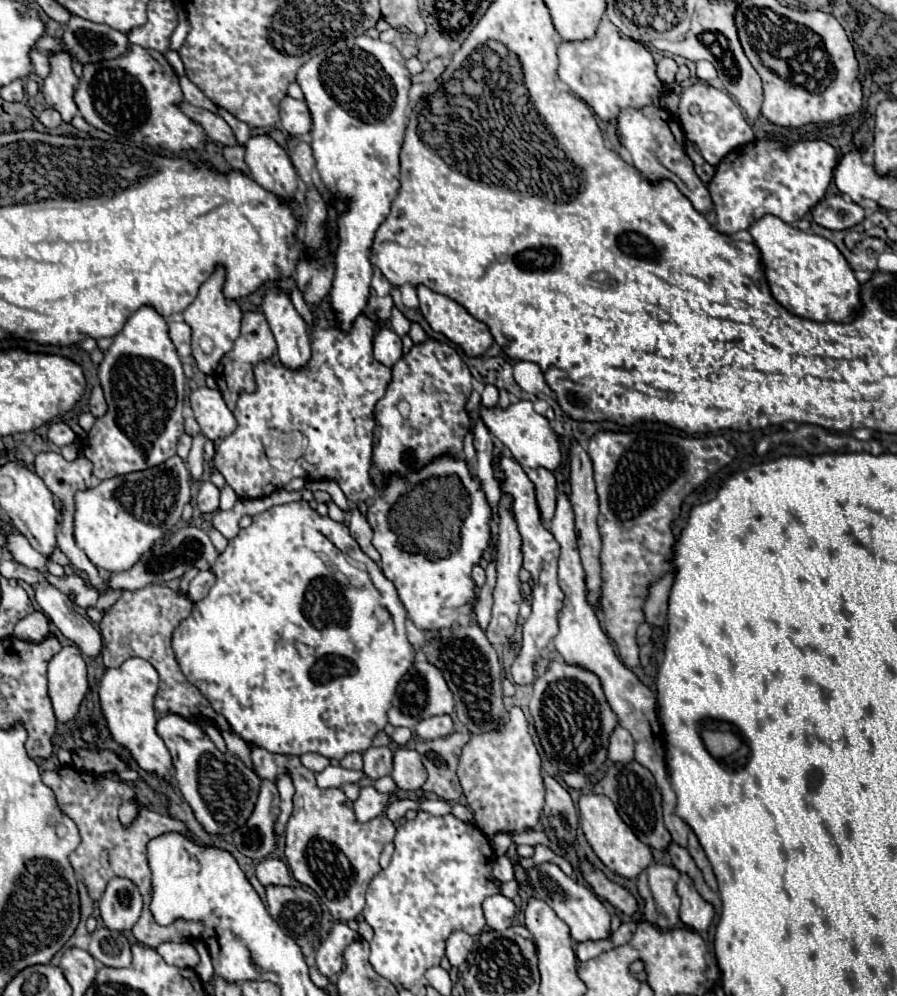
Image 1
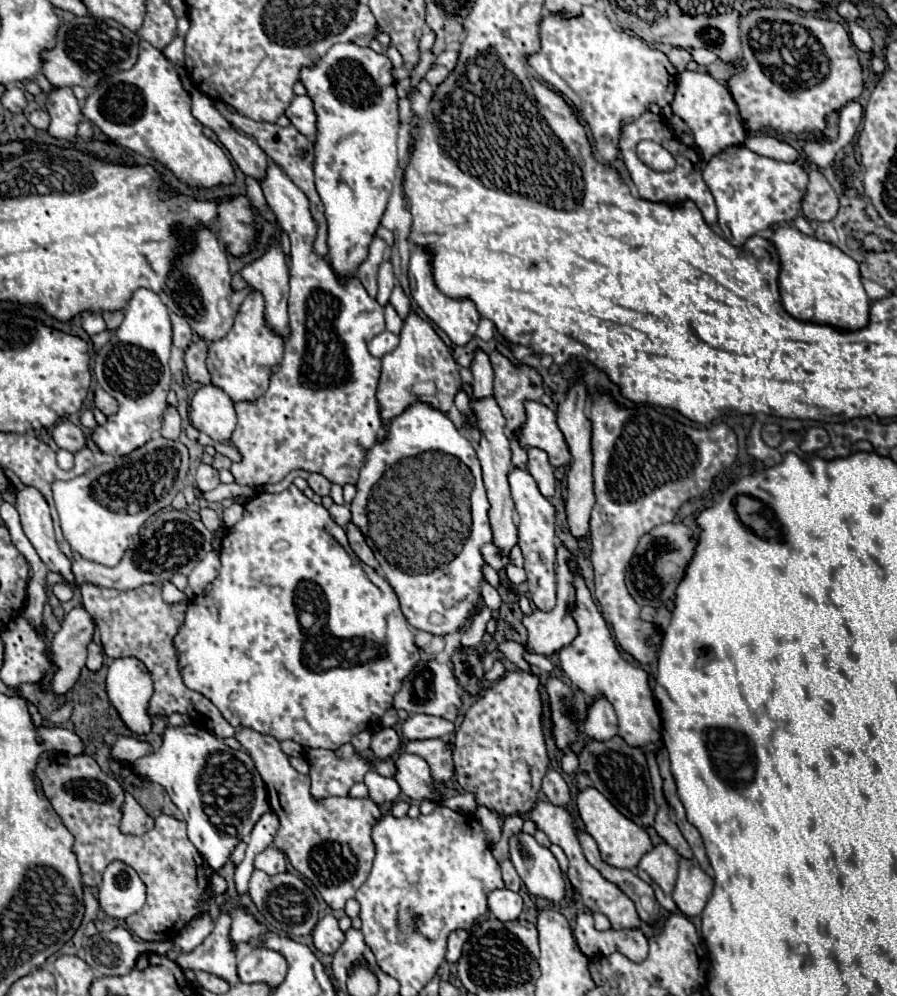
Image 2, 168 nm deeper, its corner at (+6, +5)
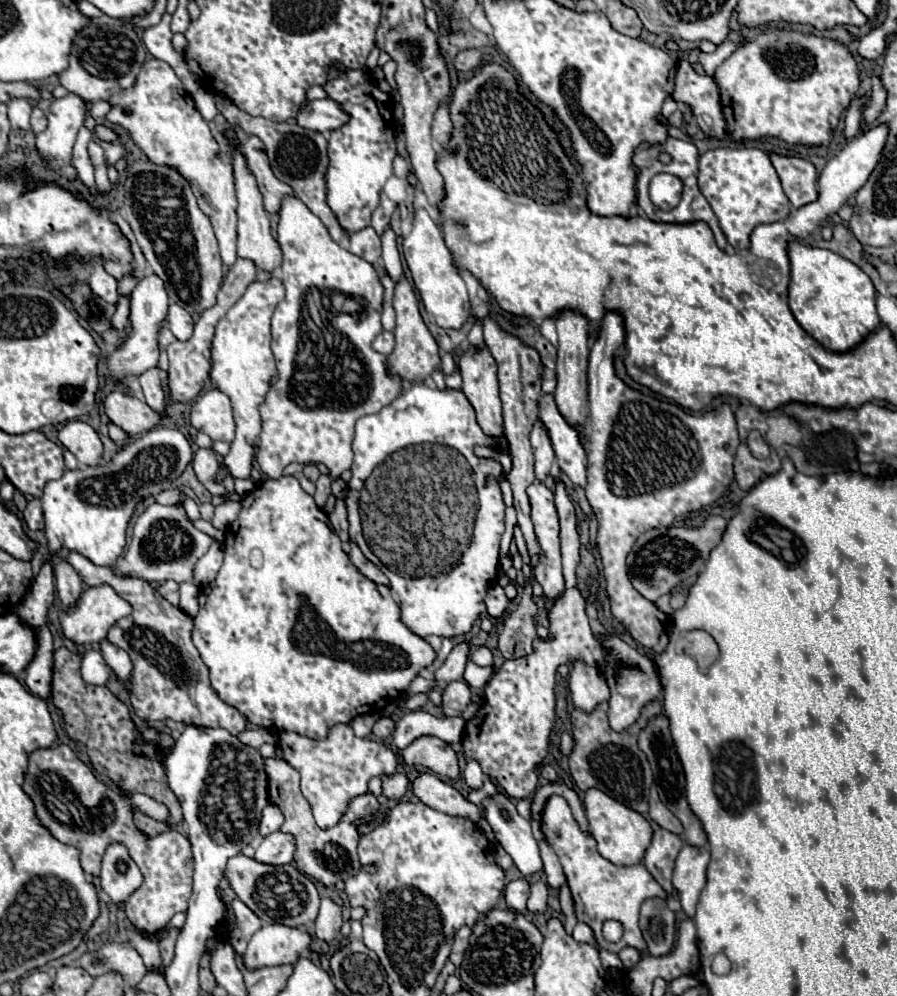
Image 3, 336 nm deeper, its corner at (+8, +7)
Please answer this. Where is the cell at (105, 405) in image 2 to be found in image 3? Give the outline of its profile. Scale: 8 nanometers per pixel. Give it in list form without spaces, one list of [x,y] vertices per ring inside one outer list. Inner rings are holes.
[[[122,392],[108,394],[104,400],[104,410],[108,418],[130,436],[148,432],[166,418],[166,414],[154,412],[146,402]]]

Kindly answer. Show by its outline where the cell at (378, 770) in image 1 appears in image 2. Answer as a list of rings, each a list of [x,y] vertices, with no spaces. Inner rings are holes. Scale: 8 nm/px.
[[[382,728],[380,732],[376,732],[372,736],[372,752],[378,760],[388,760],[394,756],[394,752],[398,752],[400,748],[400,738],[392,728]]]

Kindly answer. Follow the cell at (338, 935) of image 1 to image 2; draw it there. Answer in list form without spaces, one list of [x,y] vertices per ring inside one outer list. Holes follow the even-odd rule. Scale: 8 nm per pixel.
[[[332,914],[324,916],[316,924],[312,936],[314,936],[316,950],[322,954],[334,954],[344,942],[344,932],[338,928],[338,920]]]

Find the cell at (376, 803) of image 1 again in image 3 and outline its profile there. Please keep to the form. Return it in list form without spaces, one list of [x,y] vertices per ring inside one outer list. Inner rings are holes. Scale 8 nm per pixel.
[[[392,774],[384,780],[384,796],[390,800],[402,800],[410,788],[410,780],[406,774]]]

